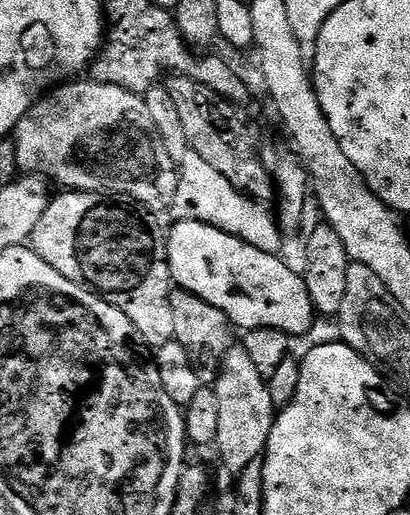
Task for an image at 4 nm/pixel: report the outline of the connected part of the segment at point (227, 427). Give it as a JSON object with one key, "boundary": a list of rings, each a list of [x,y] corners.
{"boundary":[[[243,345],[234,346],[225,355],[213,388],[219,398],[219,433],[215,445],[226,469],[233,475],[240,475],[252,461],[262,458],[274,427],[277,408],[271,399],[268,382],[256,370]]]}

